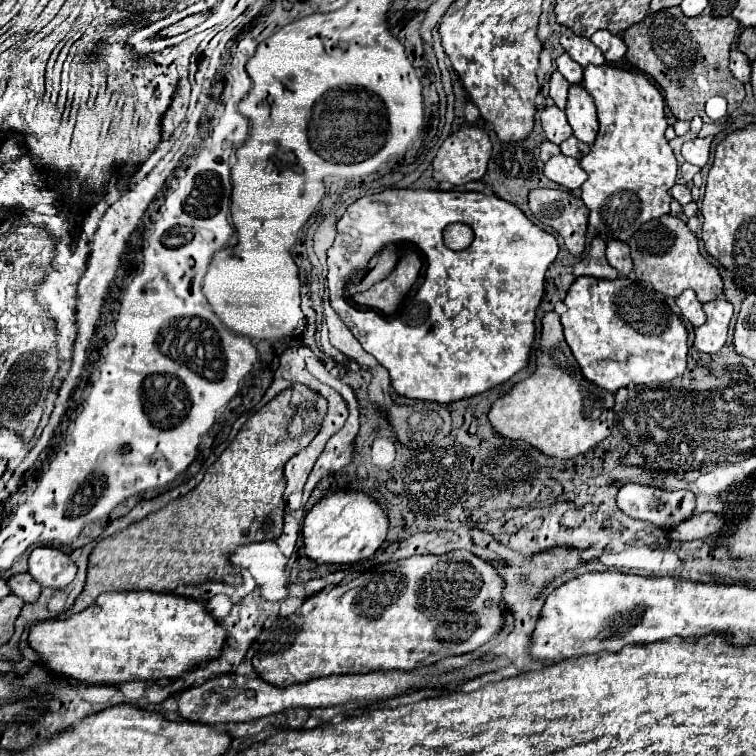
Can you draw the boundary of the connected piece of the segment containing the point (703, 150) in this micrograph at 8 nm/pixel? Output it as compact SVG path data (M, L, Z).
M697 137L697 139L693 139L693 141L683 143L681 153L683 153L683 157L685 157L689 163L693 163L693 165L697 165L697 167L703 167L703 165L709 161L711 141L713 141L713 137Z

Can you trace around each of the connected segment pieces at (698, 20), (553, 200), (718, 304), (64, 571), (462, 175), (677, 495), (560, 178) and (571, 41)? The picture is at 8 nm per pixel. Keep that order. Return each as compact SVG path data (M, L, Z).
M669 7L659 13L649 13L643 21L635 23L623 33L627 45L627 61L653 77L663 89L663 97L671 113L681 121L691 121L699 115L705 123L713 119L705 113L705 101L713 95L727 99L727 117L743 103L745 89L729 71L729 51L739 35L739 21L731 15L713 17L711 7L707 7L697 17L685 17L679 7Z
M533 189L529 209L539 223L553 227L563 237L571 255L585 251L587 207L581 199L559 189Z
M719 297L703 305L707 321L695 329L695 345L699 351L717 353L727 341L727 329L733 315L733 305Z
M37 547L29 555L29 573L41 587L63 589L77 573L77 565L55 547Z
M465 123L465 125L461 125L461 129L457 133L451 133L451 137L447 137L443 141L443 145L439 147L439 151L433 159L433 177L439 183L449 181L453 185L463 185L463 183L469 183L469 181L477 181L487 171L489 157L491 157L489 135L481 127Z
M625 483L617 493L617 505L633 519L669 529L691 517L695 495L691 491L665 491L641 483Z
M555 155L551 157L545 167L543 167L545 177L549 177L551 181L555 181L557 185L575 191L581 187L581 183L587 179L587 173L579 167L579 161L575 157L567 157L567 155Z
M565 29L563 31L561 45L569 53L569 57L573 61L577 61L581 67L587 67L587 65L603 65L605 63L605 57L603 57L601 49L595 47L591 43L591 39L581 37L581 35L575 35L571 29Z

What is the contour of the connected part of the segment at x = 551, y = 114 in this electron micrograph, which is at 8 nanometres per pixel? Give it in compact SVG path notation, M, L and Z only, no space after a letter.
M555 105L545 107L541 111L541 127L543 127L547 139L553 141L553 143L557 143L557 145L563 143L567 137L573 135L571 125L567 123L565 113L559 107L555 107Z

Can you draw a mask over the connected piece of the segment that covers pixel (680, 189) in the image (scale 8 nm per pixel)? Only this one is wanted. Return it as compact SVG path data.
M677 183L677 185L673 185L673 187L671 187L671 197L673 197L675 201L679 201L681 205L685 205L685 203L691 203L691 201L693 201L689 185L681 185L681 183Z

